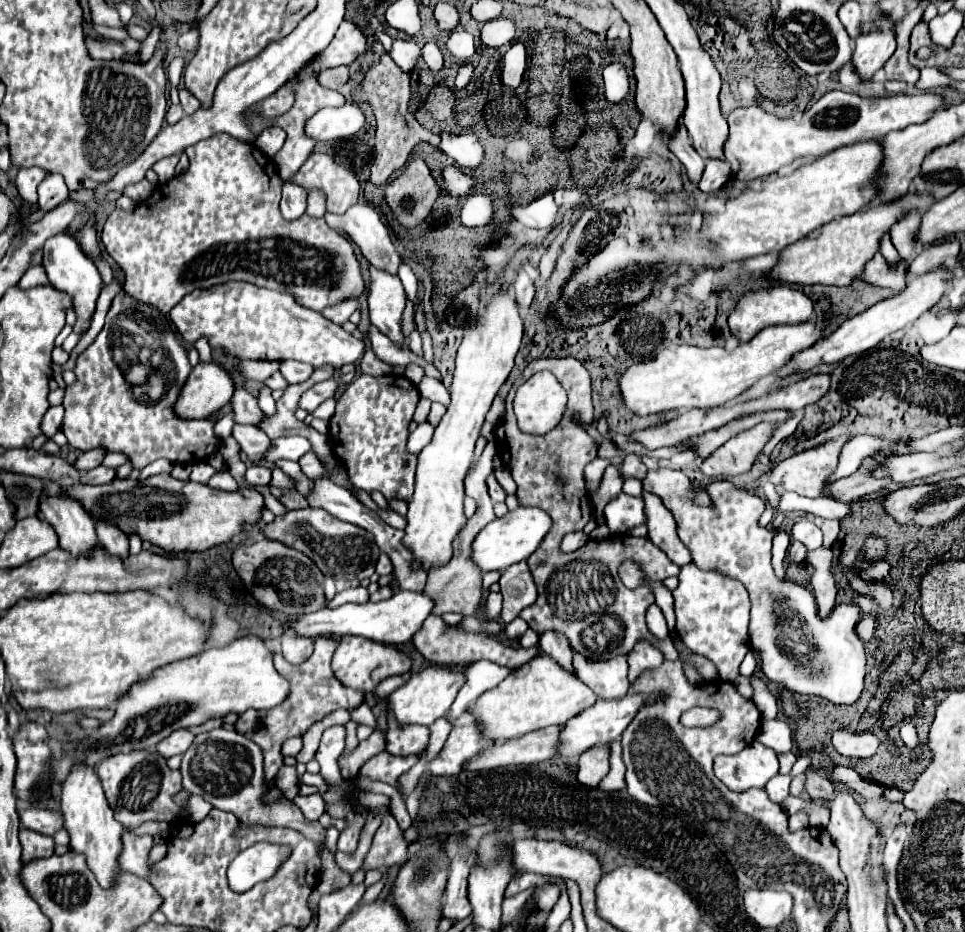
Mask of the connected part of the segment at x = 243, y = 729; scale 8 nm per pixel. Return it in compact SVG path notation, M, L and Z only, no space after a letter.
M318 637L314 641L314 653L310 655L310 659L306 659L300 665L286 663L286 659L280 653L274 653L276 671L280 675L286 675L286 679L290 681L288 699L280 707L274 707L270 711L246 711L246 713L240 715L240 719L236 723L236 731L262 747L262 751L264 751L264 771L266 771L266 781L268 783L274 783L276 773L282 767L280 749L282 749L282 743L286 739L302 737L310 729L312 723L320 721L324 715L328 715L334 709L340 709L340 707L354 709L360 703L364 703L362 691L354 691L352 687L346 687L334 675L330 663L332 663L336 647L338 647L336 637Z

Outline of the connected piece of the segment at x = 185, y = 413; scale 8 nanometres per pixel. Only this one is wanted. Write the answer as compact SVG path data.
M200 361L176 401L176 413L184 419L206 419L230 403L234 391L234 377L220 361Z

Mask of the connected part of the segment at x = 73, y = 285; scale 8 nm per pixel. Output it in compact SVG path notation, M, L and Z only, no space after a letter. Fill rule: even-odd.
M60 233L60 235L50 237L44 243L42 267L46 269L46 275L48 275L50 283L56 289L66 291L72 297L74 311L78 315L78 321L74 325L74 331L76 333L82 333L84 329L88 329L90 327L90 321L92 321L92 313L96 309L96 299L100 295L100 289L102 289L102 279L100 279L100 273L98 273L96 265L86 257L86 253L80 249L80 245L72 237Z

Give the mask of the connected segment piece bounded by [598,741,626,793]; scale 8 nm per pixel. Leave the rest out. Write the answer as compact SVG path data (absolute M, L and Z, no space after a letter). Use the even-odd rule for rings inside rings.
M614 741L614 743L610 745L610 751L612 751L612 755L610 755L610 759L612 759L612 769L610 769L610 773L602 779L598 786L598 788L605 793L613 793L616 792L614 790L621 790L626 787L626 767L625 764L622 763L622 745L620 745L620 741Z

